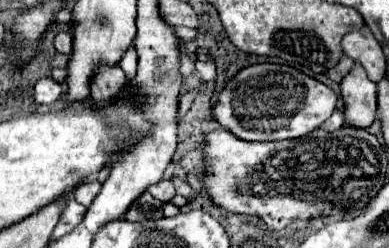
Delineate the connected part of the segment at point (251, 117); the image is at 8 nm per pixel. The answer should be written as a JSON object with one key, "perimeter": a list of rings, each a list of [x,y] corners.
{"perimeter":[[[260,63],[242,69],[220,93],[214,119],[246,141],[298,139],[318,129],[336,109],[338,95],[324,83],[290,65]]]}

